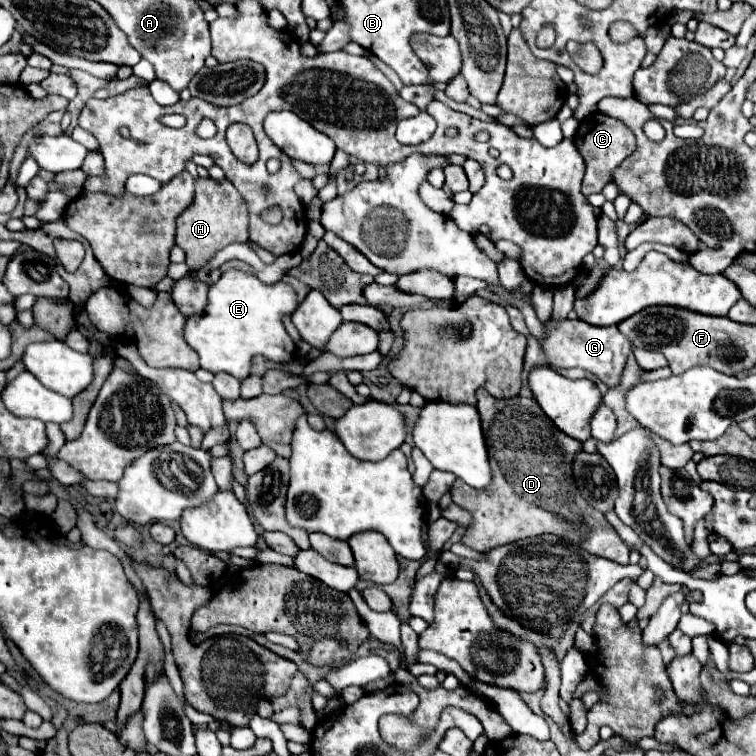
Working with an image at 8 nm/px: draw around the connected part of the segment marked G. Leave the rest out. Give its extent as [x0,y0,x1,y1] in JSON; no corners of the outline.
[539,319,631,387]

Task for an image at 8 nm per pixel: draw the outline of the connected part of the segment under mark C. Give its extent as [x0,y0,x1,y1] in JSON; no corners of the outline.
[575,113,635,195]

